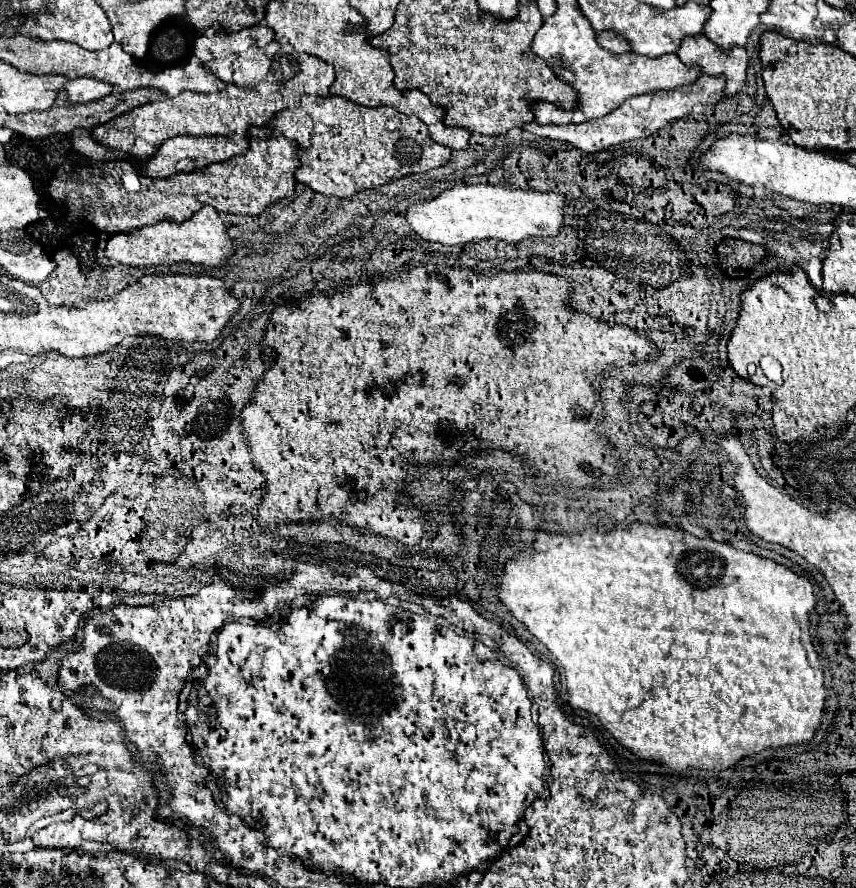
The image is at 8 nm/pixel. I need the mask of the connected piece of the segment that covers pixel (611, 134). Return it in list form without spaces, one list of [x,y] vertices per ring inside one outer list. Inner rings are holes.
[[[698,76],[698,80],[690,86],[686,86],[686,88],[630,98],[624,104],[620,104],[614,112],[610,112],[602,118],[596,118],[596,120],[586,120],[586,122],[580,122],[580,124],[560,124],[560,126],[556,126],[556,124],[540,126],[536,122],[530,122],[524,128],[528,132],[536,134],[536,136],[570,142],[572,146],[576,146],[584,152],[600,152],[602,148],[608,148],[612,144],[646,138],[650,134],[654,134],[658,128],[666,126],[670,120],[688,116],[692,112],[692,108],[698,106],[698,104],[706,106],[706,104],[720,102],[720,98],[724,96],[724,88],[726,88],[726,80],[722,80],[722,76]]]

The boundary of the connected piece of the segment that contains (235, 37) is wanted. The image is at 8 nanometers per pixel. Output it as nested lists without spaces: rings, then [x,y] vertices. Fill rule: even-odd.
[[[262,22],[252,28],[244,28],[236,34],[220,32],[218,24],[208,28],[204,34],[198,34],[194,40],[194,56],[206,64],[214,76],[222,82],[232,80],[232,56],[244,52],[250,46],[266,46],[274,40],[274,32]]]

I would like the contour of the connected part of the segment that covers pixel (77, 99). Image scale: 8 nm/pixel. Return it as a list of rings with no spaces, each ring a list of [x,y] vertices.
[[[79,77],[66,82],[66,94],[74,104],[100,100],[104,96],[110,96],[112,92],[114,92],[112,84],[106,84],[94,78]]]

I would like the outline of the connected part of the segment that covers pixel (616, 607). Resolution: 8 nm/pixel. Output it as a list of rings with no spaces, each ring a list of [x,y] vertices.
[[[632,522],[626,530],[614,528],[612,532],[584,530],[580,534],[550,534],[546,530],[538,530],[536,540],[532,544],[524,544],[518,556],[504,564],[496,592],[512,616],[522,620],[564,666],[570,706],[596,714],[602,726],[636,756],[662,762],[674,772],[682,772],[686,768],[720,772],[736,764],[740,758],[758,754],[764,748],[806,742],[814,736],[814,730],[820,724],[826,692],[822,666],[808,632],[808,614],[816,604],[812,584],[806,576],[800,576],[792,568],[786,568],[770,558],[738,550],[712,538],[696,538],[680,528],[652,526],[644,522]]]

